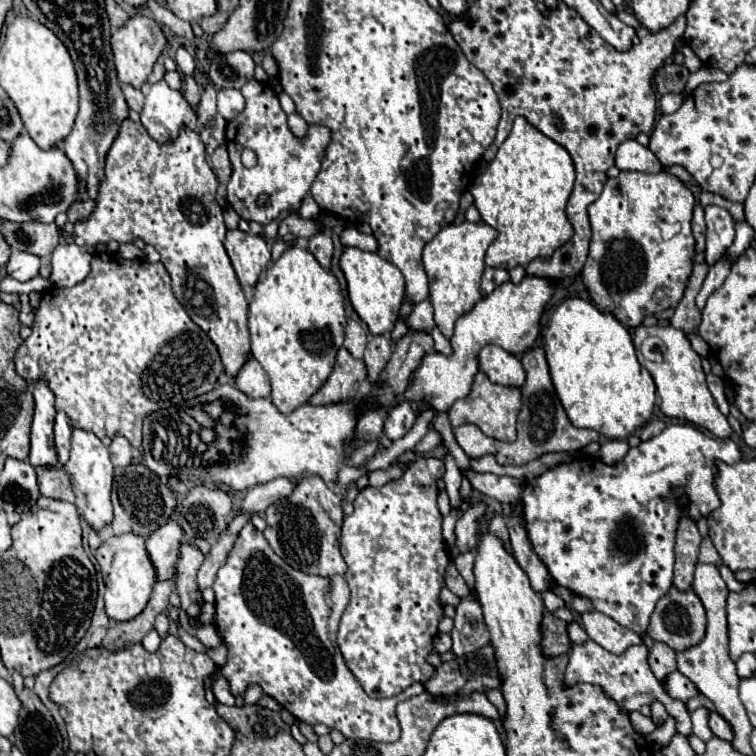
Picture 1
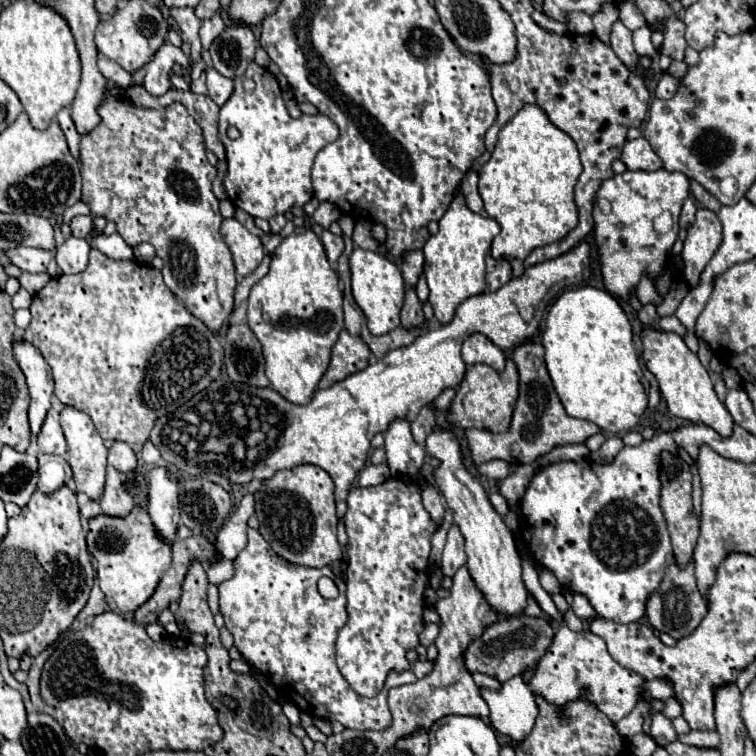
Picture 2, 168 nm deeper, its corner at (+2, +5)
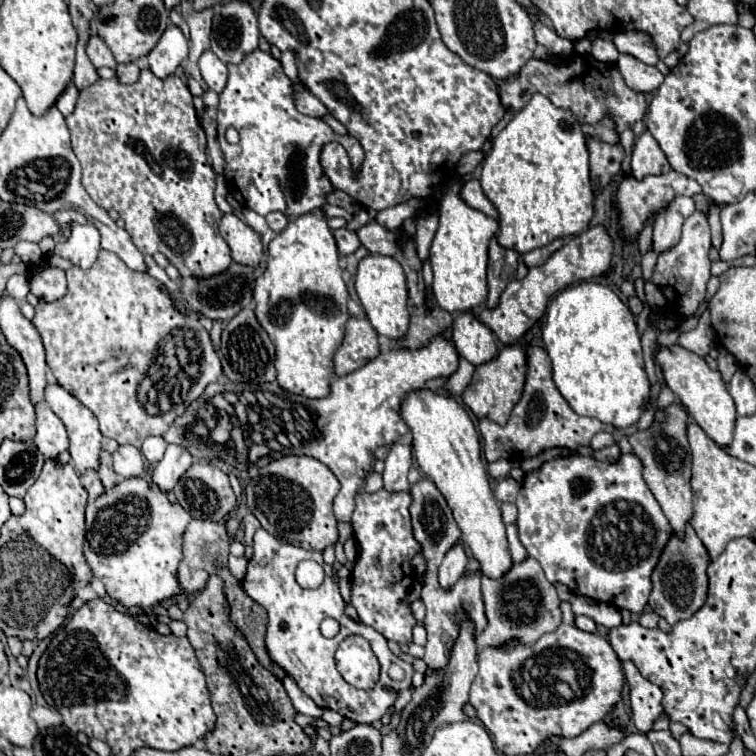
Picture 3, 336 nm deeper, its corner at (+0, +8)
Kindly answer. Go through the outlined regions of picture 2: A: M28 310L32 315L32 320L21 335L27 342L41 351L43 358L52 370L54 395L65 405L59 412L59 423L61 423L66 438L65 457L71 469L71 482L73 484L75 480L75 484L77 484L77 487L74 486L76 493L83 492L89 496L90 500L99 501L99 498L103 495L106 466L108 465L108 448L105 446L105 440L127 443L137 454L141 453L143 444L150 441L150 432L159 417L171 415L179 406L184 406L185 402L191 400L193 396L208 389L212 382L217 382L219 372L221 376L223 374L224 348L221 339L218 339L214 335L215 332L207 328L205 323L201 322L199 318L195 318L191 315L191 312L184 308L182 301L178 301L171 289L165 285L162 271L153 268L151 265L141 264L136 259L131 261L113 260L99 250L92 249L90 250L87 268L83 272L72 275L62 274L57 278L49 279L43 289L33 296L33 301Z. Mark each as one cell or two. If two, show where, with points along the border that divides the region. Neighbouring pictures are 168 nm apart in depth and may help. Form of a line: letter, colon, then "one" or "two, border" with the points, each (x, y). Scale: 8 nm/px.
A: two, border (65, 405), (71, 405), (80, 411), (84, 411), (103, 441)

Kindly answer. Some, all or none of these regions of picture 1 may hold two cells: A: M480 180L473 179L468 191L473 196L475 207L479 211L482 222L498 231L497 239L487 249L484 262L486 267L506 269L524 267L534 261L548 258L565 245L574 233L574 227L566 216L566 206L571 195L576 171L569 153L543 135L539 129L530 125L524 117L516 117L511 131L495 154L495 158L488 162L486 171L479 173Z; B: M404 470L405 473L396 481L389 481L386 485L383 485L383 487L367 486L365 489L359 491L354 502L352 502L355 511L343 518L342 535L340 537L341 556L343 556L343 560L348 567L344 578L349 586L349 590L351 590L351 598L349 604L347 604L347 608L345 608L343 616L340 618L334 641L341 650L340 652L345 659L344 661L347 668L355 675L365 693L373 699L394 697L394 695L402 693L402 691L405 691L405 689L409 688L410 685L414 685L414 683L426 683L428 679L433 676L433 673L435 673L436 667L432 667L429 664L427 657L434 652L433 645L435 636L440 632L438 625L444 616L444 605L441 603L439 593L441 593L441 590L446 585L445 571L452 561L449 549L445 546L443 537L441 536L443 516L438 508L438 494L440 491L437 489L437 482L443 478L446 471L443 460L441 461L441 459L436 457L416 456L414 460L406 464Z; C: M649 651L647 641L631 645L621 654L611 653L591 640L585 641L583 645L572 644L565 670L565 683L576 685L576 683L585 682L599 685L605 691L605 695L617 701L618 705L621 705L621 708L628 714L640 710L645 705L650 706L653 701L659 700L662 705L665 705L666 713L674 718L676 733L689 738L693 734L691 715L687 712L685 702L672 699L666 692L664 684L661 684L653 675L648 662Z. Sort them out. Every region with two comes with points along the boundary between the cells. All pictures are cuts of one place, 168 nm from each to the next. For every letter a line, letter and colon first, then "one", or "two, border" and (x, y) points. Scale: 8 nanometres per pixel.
A: one
B: one
C: one

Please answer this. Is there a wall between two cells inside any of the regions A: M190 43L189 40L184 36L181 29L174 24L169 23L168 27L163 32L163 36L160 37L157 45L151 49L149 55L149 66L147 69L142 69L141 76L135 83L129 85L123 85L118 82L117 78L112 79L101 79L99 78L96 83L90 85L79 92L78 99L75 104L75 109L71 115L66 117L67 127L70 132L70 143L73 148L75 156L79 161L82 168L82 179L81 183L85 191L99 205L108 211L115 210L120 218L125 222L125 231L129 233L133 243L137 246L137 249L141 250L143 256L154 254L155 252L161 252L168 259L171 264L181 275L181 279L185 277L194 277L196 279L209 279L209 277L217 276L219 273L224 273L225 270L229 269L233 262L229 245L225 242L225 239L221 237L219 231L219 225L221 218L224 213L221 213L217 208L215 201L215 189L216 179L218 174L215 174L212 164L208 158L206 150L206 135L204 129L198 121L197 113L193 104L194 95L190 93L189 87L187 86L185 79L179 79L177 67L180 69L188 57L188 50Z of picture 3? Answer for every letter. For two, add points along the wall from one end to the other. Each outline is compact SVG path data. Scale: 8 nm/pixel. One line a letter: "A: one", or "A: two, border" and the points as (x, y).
A: two, border (148, 68), (154, 76), (158, 77), (176, 74)

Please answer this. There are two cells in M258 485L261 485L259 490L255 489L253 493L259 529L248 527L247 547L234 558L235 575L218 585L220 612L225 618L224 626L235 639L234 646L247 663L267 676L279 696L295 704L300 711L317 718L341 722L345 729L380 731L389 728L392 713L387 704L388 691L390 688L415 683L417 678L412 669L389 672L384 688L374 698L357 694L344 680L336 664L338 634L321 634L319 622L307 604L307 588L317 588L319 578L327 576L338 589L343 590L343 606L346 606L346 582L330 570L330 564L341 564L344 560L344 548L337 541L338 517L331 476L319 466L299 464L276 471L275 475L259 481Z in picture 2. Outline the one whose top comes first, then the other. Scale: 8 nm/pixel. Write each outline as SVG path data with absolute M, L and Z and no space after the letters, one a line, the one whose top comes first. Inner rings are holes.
M299 464L276 471L275 475L259 481L258 485L261 485L259 490L253 490L258 532L278 556L292 564L313 568L343 562L344 548L337 541L334 482L323 468Z
M248 527L248 544L234 558L235 575L218 585L219 607L225 625L235 639L234 646L244 660L270 680L278 695L295 704L300 711L338 721L345 729L380 731L389 728L392 713L388 708L390 688L417 681L412 669L389 672L384 688L374 698L354 692L344 680L336 664L336 639L338 634L321 634L319 622L307 604L307 588L317 588L322 576L333 580L343 590L346 606L346 582L337 578L330 567L313 568L292 564L278 556L265 541L258 529Z

